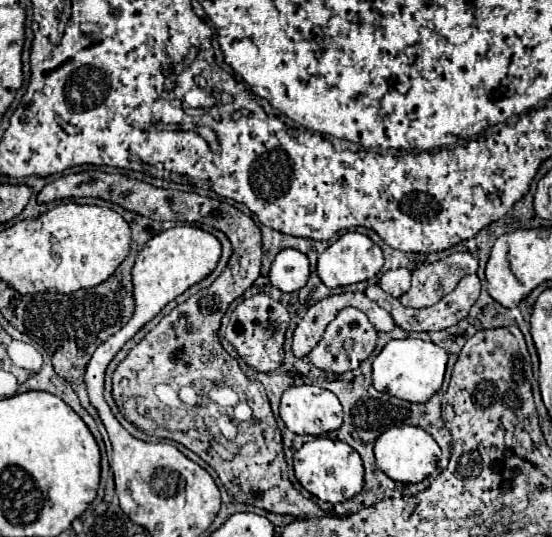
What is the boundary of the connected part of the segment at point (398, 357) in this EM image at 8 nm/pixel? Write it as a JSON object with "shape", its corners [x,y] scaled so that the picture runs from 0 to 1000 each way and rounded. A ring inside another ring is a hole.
{"shape":[[[705,633],[697,648],[676,670],[676,719],[687,730],[701,730],[716,741],[763,752],[774,749],[795,723],[806,700],[810,655],[781,633]]]}

